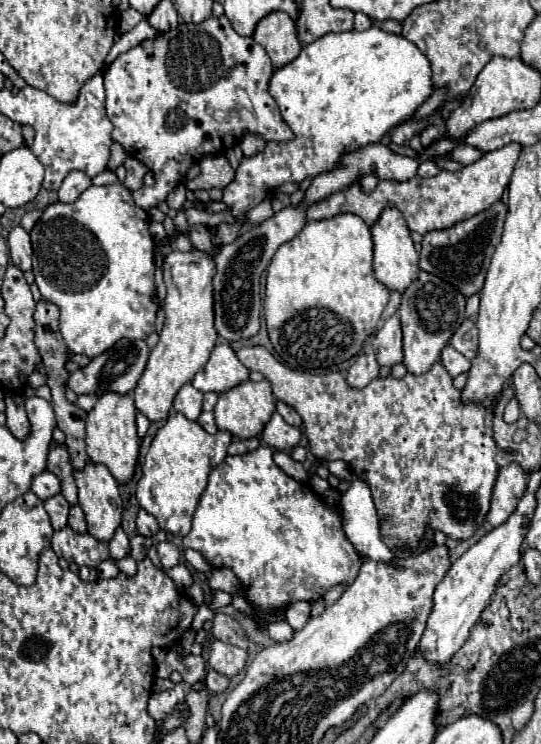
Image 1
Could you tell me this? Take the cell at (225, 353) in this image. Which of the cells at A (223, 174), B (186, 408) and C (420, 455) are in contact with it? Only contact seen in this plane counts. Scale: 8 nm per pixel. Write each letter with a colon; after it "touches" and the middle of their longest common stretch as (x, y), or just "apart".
A: apart
B: touches (196, 388)
C: touches (241, 361)

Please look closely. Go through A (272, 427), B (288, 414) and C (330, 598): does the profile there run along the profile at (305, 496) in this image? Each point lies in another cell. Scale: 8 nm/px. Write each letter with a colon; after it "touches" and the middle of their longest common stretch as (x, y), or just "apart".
A: touches (268, 445)
B: apart
C: touches (334, 585)

